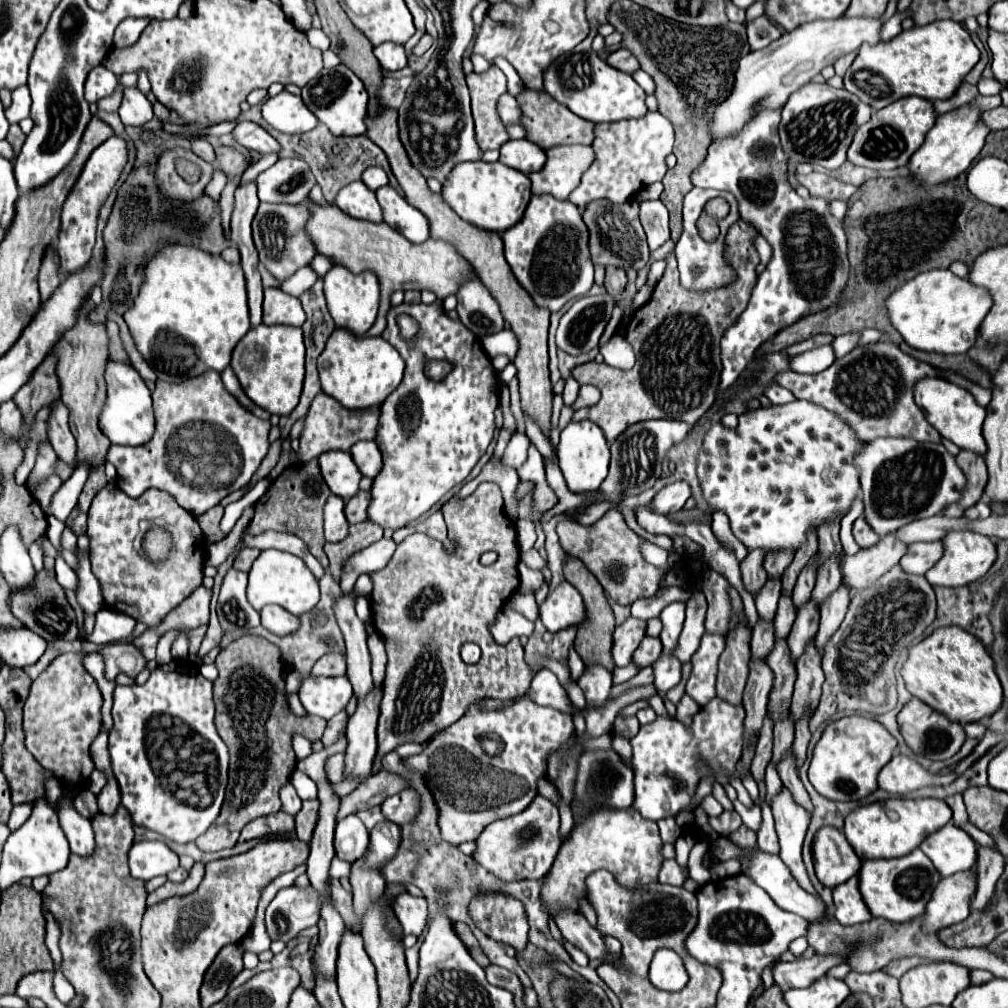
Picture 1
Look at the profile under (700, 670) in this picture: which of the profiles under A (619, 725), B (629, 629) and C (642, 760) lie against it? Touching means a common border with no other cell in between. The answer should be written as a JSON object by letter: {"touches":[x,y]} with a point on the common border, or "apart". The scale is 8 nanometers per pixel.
{"A":"apart","B":"apart","C":{"touches":[708,701]}}

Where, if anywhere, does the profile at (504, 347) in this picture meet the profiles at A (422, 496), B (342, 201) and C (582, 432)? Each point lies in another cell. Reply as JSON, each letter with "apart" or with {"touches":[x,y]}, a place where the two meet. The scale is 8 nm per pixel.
{"A":{"touches":[484,351]},"B":"apart","C":"apart"}

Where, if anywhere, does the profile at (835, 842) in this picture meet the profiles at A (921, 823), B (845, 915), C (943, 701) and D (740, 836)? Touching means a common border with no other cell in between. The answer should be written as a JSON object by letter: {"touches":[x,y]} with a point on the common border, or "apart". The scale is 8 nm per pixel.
{"A":{"touches":[851,846]},"B":{"touches":[845,881]},"C":"apart","D":"apart"}

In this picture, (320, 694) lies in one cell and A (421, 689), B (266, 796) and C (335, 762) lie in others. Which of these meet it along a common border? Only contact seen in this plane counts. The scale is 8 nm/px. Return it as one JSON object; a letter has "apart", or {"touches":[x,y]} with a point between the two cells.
{"A":"apart","B":{"touches":[318,716]},"C":"apart"}

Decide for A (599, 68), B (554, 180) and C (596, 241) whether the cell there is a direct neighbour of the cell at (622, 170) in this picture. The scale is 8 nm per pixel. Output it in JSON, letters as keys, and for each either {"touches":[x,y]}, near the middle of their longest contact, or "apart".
{"A":{"touches":[622,119]},"B":{"touches":[584,171]},"C":{"touches":[607,200]}}

